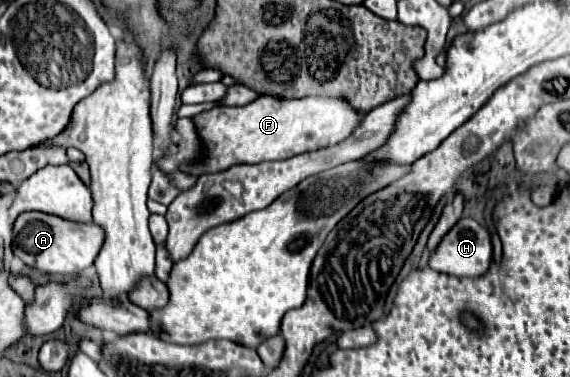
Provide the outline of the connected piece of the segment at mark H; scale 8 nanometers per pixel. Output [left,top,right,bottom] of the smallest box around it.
[428,218,492,276]

